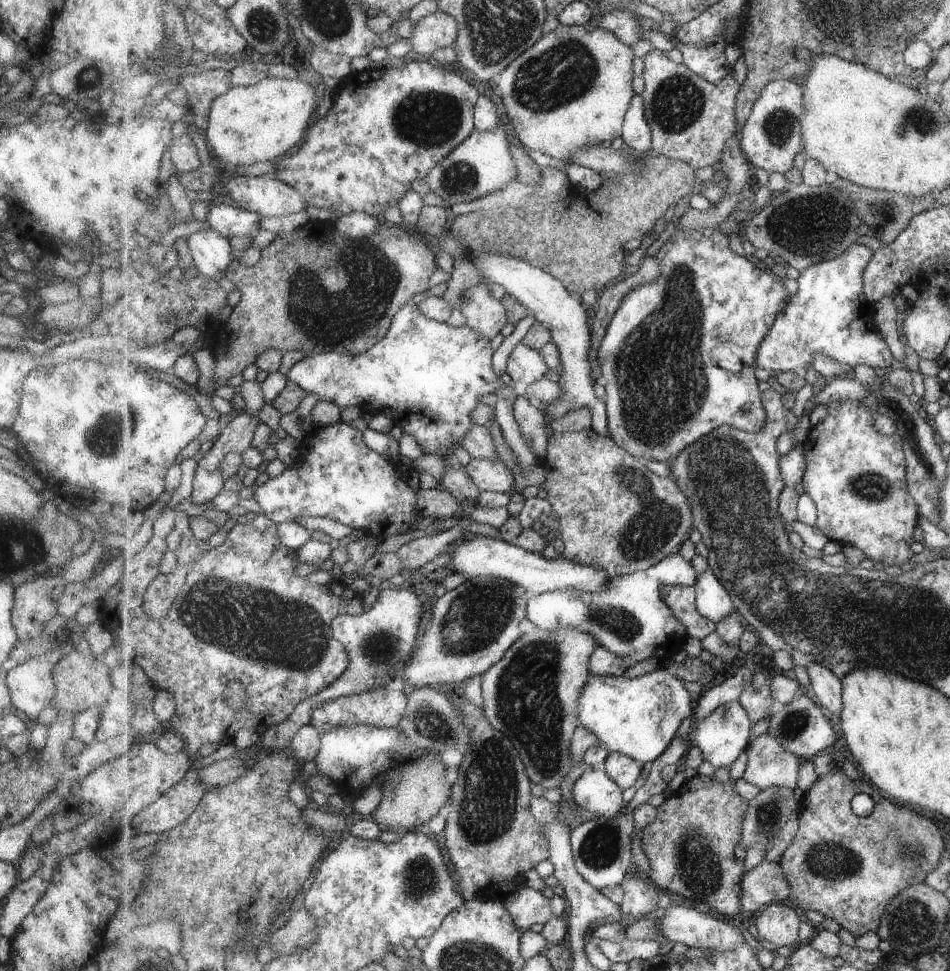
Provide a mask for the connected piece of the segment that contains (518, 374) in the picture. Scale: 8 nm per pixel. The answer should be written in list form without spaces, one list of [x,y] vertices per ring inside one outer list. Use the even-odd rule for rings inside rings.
[[[523,342],[513,350],[508,363],[508,375],[514,383],[523,382],[529,386],[544,378],[547,372],[549,368],[541,352]]]

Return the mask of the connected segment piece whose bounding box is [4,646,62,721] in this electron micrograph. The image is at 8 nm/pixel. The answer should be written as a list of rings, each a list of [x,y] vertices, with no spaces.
[[[57,646],[47,653],[30,657],[6,672],[4,684],[16,712],[36,721],[39,714],[50,706],[54,692],[50,673],[61,655]]]

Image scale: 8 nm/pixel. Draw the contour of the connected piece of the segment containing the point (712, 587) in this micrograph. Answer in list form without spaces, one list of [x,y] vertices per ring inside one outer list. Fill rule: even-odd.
[[[708,567],[699,574],[695,582],[697,608],[708,618],[717,623],[733,614],[738,614],[733,597],[719,576]]]

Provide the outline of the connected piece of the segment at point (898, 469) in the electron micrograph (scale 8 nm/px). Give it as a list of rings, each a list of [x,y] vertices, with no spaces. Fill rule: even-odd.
[[[839,400],[839,404],[829,405],[829,416],[815,428],[810,427],[807,432],[807,437],[804,440],[803,448],[805,448],[805,456],[807,456],[807,472],[805,472],[805,478],[803,478],[803,485],[805,492],[815,500],[815,504],[818,510],[818,520],[816,522],[817,528],[829,538],[830,541],[837,542],[841,546],[854,546],[863,550],[865,556],[875,562],[881,564],[885,562],[887,566],[891,564],[905,564],[911,560],[911,556],[915,553],[911,551],[910,545],[913,544],[913,530],[918,525],[920,520],[919,504],[915,500],[913,494],[910,492],[910,485],[907,481],[907,462],[906,462],[906,452],[904,449],[903,438],[899,436],[899,433],[893,436],[885,436],[882,432],[879,432],[878,428],[875,428],[875,418],[877,415],[876,407],[868,401],[864,402],[862,400]]]

